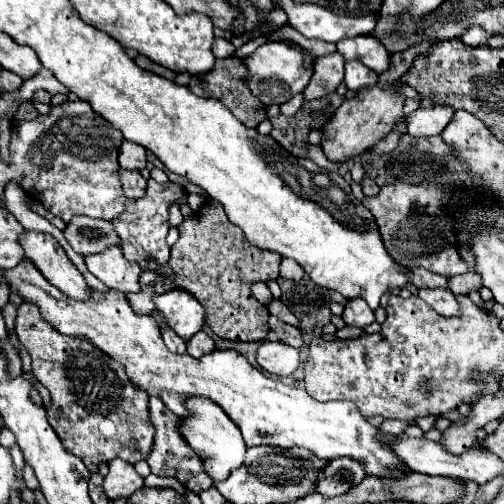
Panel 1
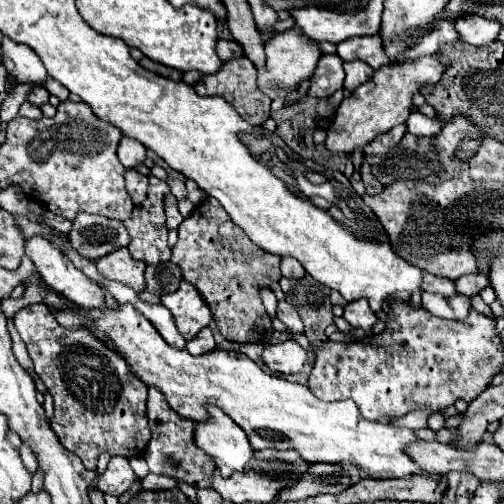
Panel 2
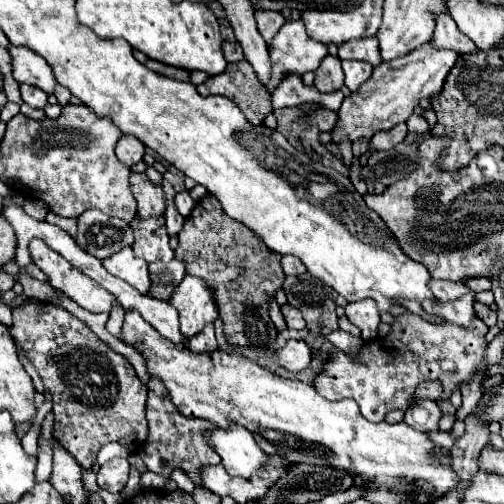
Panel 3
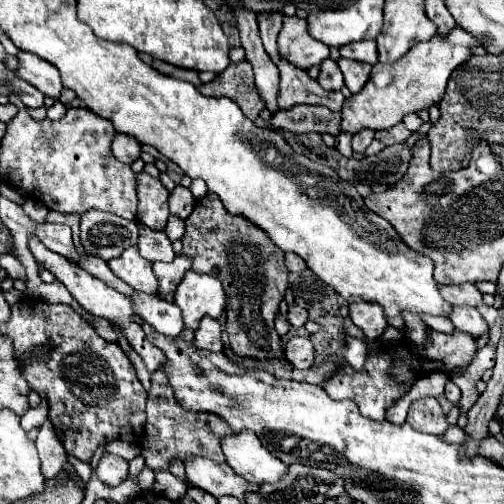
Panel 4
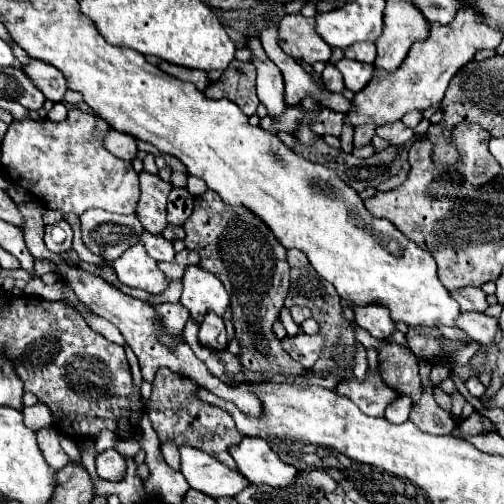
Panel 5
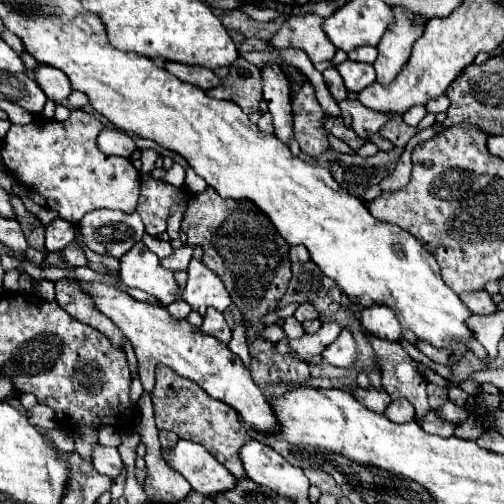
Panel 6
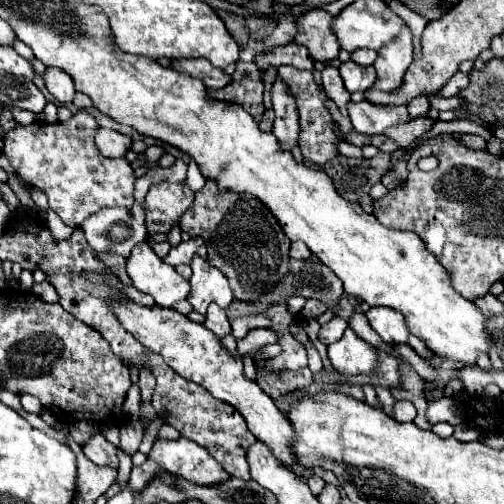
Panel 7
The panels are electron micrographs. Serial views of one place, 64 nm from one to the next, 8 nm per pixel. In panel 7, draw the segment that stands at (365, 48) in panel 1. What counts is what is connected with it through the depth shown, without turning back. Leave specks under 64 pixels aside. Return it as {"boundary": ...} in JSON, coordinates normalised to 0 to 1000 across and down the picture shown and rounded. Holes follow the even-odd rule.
{"boundary":[[[706,99],[706,103],[698,103],[698,119],[702,119],[706,127],[718,127],[718,131],[742,127],[746,111],[750,111],[746,99]]]}

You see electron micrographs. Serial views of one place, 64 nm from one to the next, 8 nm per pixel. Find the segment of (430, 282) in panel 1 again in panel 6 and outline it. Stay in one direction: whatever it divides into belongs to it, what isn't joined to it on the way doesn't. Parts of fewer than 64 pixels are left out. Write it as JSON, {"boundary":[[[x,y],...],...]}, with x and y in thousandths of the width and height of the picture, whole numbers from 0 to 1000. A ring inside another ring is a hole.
{"boundary":[[[940,579],[940,583],[913,583],[917,599],[940,619],[940,623],[980,623],[988,619],[988,607],[976,599],[968,579]]]}

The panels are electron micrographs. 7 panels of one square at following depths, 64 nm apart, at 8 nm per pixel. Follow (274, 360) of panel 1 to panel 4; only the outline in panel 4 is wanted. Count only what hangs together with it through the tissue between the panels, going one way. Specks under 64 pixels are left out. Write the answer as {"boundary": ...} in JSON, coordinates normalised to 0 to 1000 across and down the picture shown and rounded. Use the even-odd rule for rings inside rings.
{"boundary":[[[583,667],[563,687],[567,710],[583,730],[619,730],[623,722],[623,683],[615,667]]]}

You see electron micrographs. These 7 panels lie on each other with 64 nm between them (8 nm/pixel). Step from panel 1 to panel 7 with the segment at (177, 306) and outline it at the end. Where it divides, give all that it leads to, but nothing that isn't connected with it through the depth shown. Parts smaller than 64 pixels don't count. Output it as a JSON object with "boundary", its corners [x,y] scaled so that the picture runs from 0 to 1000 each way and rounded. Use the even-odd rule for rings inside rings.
{"boundary":[[[393,504],[385,508],[377,528],[381,528],[377,552],[381,579],[373,587],[373,599],[385,607],[385,615],[409,623],[417,599],[429,599],[437,611],[452,611],[452,603],[464,595],[464,583],[452,567],[452,552]]]}

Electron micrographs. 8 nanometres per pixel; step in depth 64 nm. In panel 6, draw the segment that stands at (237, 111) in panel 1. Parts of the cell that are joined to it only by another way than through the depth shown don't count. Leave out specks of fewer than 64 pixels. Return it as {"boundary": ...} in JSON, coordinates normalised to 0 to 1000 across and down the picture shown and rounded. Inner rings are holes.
{"boundary":[[[474,113],[460,127],[456,145],[458,149],[454,147],[442,157],[437,175],[413,179],[409,187],[417,194],[433,194],[433,198],[460,198],[496,226],[516,222],[516,198],[520,198],[516,139]]]}

